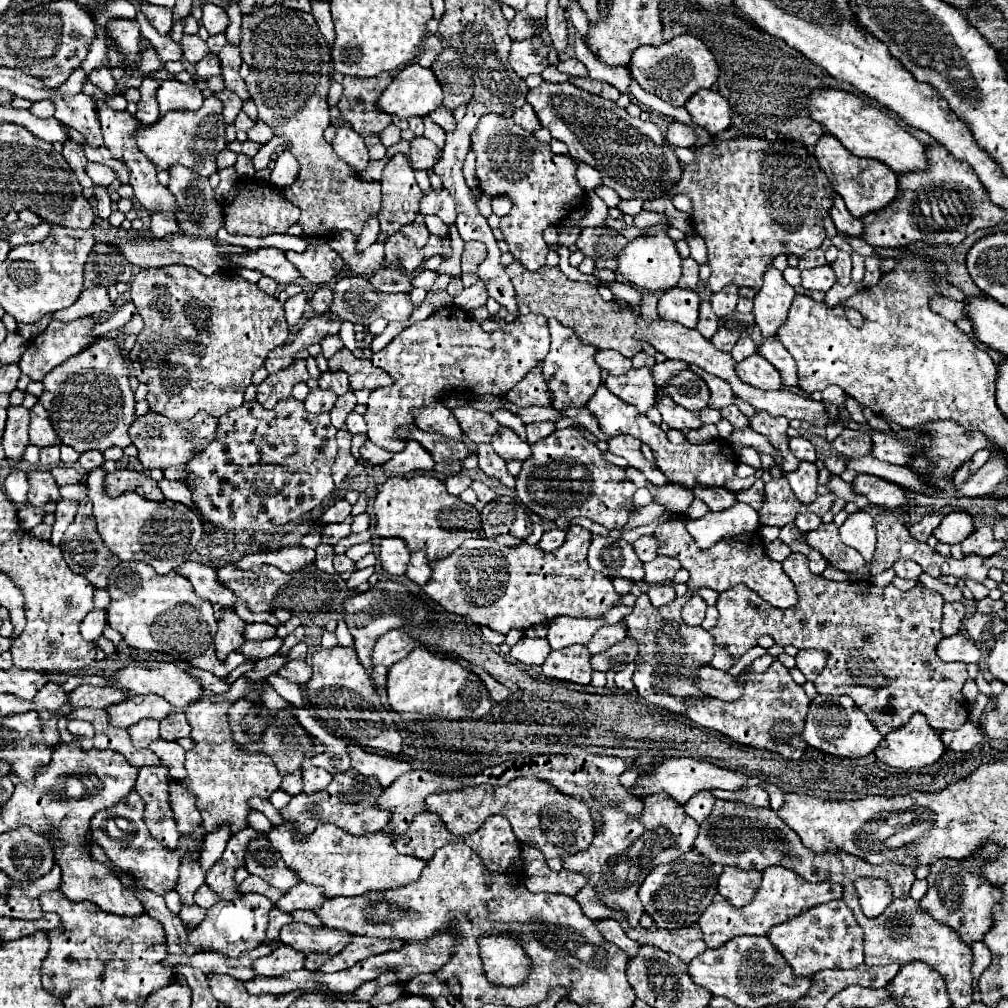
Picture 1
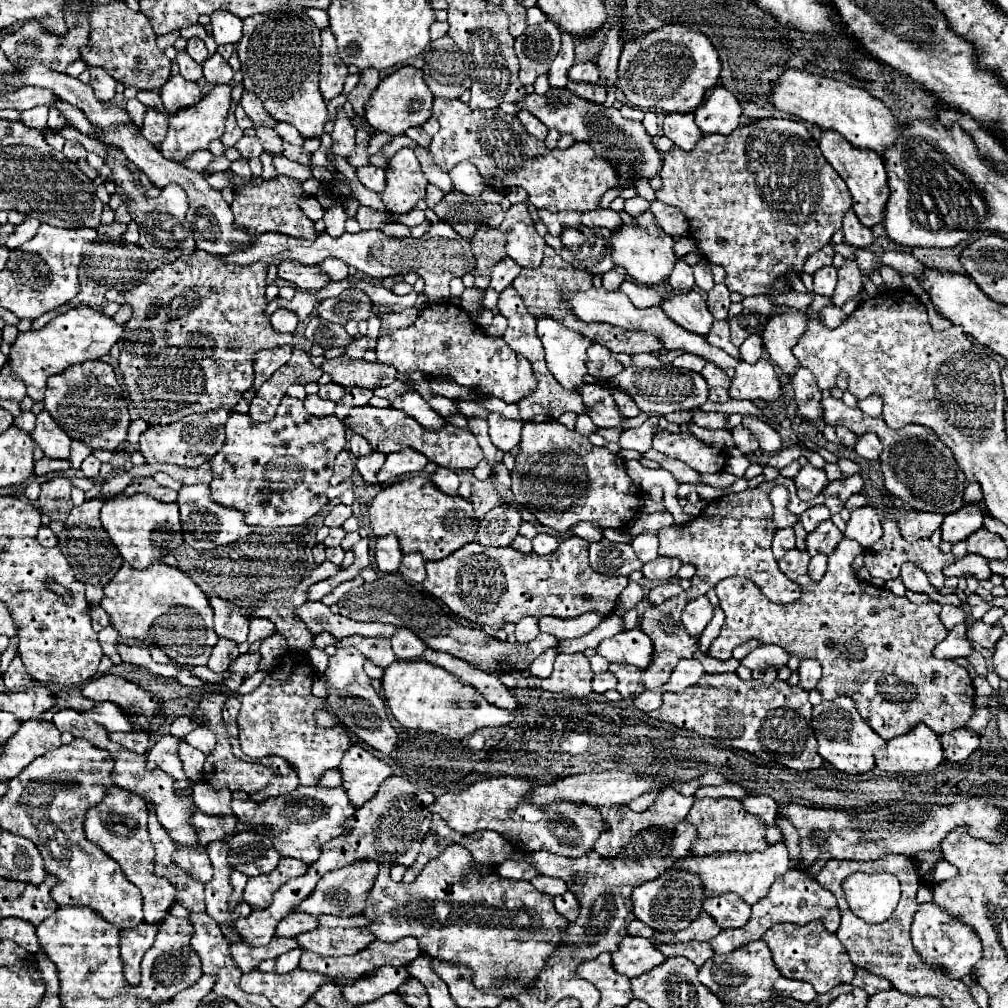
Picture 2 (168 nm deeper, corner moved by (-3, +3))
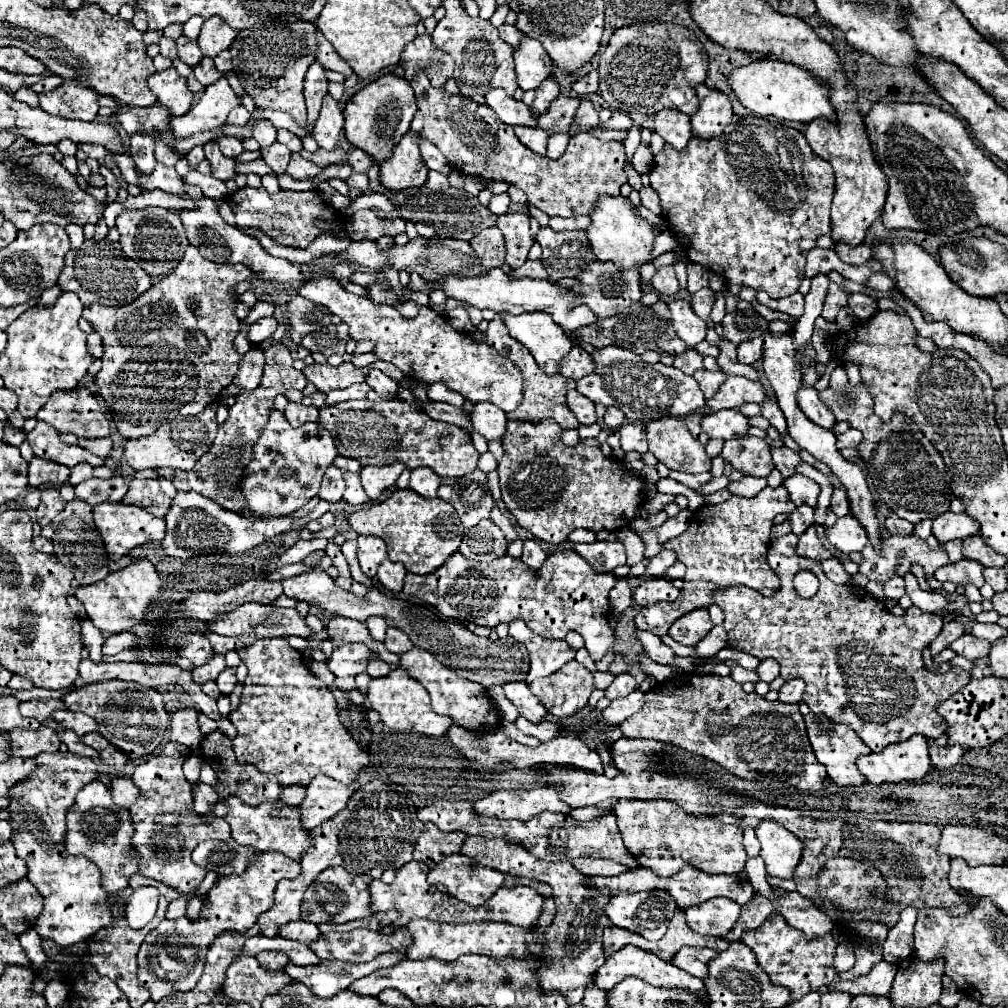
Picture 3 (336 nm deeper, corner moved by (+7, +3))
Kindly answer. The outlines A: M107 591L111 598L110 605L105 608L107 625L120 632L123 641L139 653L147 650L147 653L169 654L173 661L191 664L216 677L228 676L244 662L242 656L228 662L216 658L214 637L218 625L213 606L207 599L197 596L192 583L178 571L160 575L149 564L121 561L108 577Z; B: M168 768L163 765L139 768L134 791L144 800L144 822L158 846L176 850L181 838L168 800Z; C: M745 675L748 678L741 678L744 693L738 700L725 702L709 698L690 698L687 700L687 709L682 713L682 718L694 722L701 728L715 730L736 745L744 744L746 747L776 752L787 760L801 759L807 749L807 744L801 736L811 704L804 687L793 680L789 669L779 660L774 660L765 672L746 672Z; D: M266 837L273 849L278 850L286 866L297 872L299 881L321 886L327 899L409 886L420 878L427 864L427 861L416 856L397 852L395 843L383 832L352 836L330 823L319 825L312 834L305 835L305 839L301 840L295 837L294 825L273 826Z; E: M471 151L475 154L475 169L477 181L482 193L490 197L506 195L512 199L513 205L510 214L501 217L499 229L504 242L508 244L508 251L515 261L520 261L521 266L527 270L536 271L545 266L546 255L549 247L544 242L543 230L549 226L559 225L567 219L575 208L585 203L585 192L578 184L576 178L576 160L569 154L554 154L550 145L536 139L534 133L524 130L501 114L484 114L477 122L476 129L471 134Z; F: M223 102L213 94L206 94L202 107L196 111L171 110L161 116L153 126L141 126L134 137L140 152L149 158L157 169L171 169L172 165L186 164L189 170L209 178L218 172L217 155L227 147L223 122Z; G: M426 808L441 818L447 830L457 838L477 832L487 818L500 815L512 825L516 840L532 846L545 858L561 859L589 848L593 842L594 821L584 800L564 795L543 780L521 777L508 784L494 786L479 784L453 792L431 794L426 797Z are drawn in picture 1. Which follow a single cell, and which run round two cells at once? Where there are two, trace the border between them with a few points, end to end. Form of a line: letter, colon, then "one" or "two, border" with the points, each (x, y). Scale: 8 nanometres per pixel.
A: one
B: one
C: one
D: one
E: one
F: one
G: one

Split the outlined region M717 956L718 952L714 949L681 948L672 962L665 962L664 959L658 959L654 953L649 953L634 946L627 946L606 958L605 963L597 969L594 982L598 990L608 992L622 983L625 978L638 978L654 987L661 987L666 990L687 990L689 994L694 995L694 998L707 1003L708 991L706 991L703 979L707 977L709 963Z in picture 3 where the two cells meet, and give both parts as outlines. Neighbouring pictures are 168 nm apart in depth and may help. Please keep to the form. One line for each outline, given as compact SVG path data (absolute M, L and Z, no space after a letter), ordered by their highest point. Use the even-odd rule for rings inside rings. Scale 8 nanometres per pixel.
M627 946L624 949L616 951L616 954L606 958L605 963L597 969L594 976L595 985L598 990L612 991L613 987L617 986L625 978L638 978L650 983L654 987L665 988L666 990L687 990L689 994L694 995L694 998L700 1001L708 1002L708 991L703 983L703 980L686 973L676 967L672 962L665 962L664 959L658 959L654 953L649 953L634 946Z
M681 948L672 963L695 977L703 980L708 974L709 963L717 958L718 952L709 948Z

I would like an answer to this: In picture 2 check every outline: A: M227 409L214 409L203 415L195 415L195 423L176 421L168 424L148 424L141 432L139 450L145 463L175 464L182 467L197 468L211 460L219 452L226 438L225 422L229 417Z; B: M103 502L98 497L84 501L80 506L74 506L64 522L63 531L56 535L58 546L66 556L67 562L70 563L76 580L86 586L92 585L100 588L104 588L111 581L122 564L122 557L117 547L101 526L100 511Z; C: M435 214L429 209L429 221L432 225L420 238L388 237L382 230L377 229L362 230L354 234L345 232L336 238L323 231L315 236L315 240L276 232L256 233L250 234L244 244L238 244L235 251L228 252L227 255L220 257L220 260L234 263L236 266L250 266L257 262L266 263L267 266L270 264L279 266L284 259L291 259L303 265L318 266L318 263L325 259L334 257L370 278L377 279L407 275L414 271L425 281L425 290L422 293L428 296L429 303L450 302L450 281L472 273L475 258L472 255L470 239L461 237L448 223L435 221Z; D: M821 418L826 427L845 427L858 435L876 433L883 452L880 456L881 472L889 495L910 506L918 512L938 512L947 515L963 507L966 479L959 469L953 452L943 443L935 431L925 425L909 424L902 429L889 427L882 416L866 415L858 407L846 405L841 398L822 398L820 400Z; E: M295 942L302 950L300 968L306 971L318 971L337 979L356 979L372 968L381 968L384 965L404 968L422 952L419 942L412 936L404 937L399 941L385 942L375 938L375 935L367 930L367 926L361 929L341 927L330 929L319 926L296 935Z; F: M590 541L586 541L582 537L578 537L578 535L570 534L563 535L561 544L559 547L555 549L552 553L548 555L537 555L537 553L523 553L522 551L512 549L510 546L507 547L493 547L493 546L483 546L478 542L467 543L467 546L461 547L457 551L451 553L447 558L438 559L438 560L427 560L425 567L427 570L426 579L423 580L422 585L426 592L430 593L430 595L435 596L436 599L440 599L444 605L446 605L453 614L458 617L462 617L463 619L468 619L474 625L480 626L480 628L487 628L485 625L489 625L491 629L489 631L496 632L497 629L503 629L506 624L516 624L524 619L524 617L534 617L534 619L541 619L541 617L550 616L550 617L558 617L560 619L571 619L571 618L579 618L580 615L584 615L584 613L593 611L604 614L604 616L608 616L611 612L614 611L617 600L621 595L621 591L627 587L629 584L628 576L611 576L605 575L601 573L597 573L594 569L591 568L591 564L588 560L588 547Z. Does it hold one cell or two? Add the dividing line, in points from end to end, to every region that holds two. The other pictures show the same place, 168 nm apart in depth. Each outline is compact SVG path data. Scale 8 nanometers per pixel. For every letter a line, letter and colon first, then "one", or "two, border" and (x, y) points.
A: one
B: one
C: one
D: one
E: two, border (375, 940), (372, 940), (353, 954), (321, 955), (311, 950), (302, 950)
F: one

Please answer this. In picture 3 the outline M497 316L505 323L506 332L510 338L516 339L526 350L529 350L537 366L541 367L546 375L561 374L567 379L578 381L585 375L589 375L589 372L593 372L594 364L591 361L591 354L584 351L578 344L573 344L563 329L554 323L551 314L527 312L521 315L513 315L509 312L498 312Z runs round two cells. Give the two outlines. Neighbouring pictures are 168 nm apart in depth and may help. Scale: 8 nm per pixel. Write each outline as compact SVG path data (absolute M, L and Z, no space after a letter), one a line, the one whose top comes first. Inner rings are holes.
M498 312L498 317L505 323L510 338L516 339L535 359L537 366L546 375L558 374L559 362L569 354L574 344L554 323L552 315L545 312L527 312L513 315Z
M574 344L569 354L566 354L558 366L558 374L575 381L589 375L589 372L593 372L593 370L594 364L591 361L591 354L584 351L578 344Z

